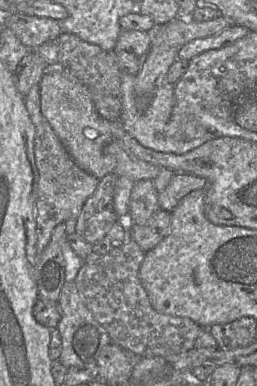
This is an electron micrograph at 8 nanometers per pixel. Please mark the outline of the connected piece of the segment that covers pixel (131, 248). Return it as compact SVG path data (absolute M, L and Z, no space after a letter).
M130 239L101 258L84 263L75 284L95 319L105 328L111 342L137 357L168 357L183 354L195 348L203 327L189 318L157 312L139 279L140 265L145 253Z

